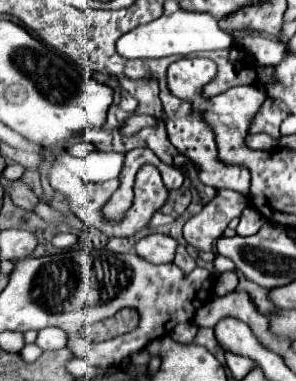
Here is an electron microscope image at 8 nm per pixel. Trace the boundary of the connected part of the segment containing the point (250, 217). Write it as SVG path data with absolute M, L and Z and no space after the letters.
M248 205L248 207L242 211L242 215L240 215L240 223L238 223L238 227L236 227L236 233L242 235L242 237L254 235L254 233L260 229L262 223L264 223L264 217L260 217L260 213L258 213L254 207Z

